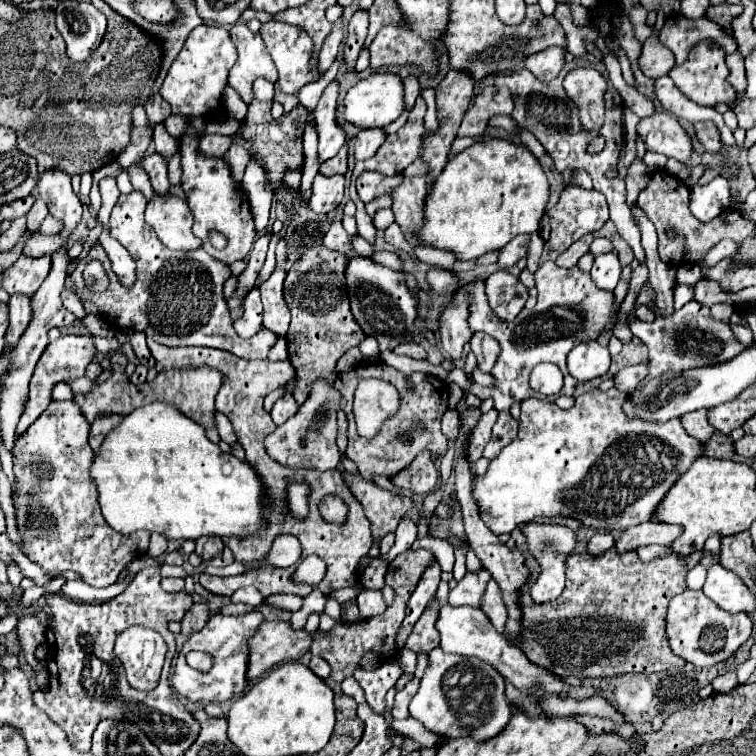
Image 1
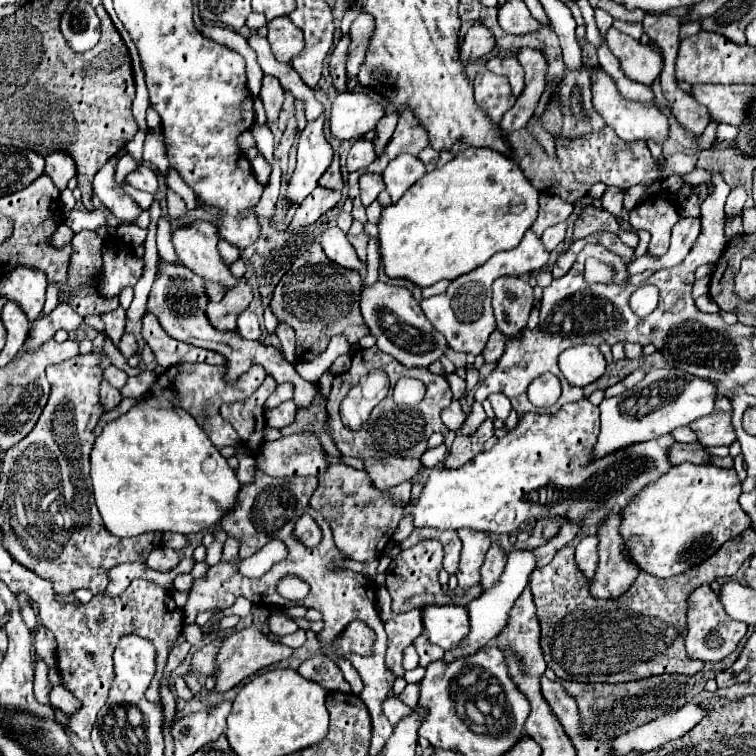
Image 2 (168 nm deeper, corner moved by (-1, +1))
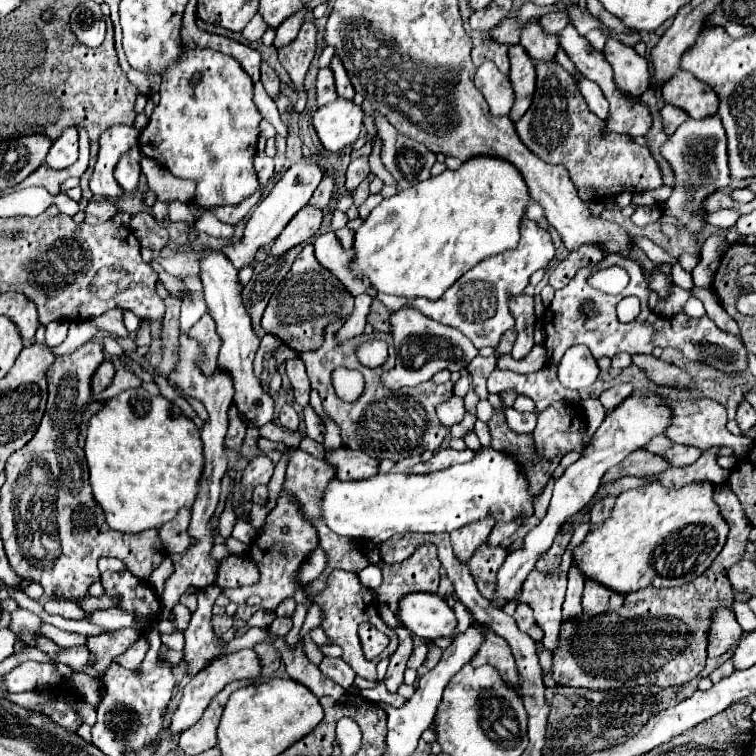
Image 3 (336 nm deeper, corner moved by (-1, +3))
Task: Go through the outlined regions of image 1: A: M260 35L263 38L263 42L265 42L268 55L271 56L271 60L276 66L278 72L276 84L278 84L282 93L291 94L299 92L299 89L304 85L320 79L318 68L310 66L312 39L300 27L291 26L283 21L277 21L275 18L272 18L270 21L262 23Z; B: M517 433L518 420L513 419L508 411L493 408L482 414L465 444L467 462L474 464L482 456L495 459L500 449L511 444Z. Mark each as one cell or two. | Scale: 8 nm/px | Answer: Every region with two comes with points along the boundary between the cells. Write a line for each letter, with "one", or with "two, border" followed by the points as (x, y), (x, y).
A: one
B: two, border (498, 411), (497, 418), (491, 428), (490, 439), (482, 450), (483, 455)

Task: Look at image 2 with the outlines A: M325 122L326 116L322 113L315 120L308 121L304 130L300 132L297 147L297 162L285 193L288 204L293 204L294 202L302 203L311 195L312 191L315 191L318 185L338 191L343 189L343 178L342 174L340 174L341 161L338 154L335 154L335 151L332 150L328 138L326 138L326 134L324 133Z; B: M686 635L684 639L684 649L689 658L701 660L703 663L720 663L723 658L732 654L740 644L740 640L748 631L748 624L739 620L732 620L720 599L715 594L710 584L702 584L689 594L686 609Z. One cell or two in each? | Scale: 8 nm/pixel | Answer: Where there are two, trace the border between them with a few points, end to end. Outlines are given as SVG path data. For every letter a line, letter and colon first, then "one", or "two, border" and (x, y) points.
A: two, border (335, 154), (318, 179), (319, 184)
B: one

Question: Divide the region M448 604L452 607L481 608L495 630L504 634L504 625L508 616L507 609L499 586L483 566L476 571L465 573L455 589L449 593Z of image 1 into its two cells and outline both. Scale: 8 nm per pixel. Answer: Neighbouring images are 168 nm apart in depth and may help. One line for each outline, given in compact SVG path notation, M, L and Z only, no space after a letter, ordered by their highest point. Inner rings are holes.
M487 569L465 573L455 589L449 593L448 604L452 607L468 606L480 608L480 601L485 594L487 582L492 579Z
M493 578L487 582L485 594L480 601L480 608L487 615L495 630L504 634L504 625L507 621L508 613L503 603L499 586L496 585L496 581Z

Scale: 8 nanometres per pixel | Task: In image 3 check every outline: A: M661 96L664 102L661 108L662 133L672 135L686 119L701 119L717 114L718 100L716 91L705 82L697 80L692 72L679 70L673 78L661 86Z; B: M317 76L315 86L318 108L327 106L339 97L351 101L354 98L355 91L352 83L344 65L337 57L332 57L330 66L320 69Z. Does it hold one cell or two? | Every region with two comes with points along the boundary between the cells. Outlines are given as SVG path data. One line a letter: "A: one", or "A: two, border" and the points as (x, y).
A: two, border (664, 105), (669, 103), (677, 106), (689, 118)
B: two, border (329, 67), (333, 75), (335, 91), (338, 97)

